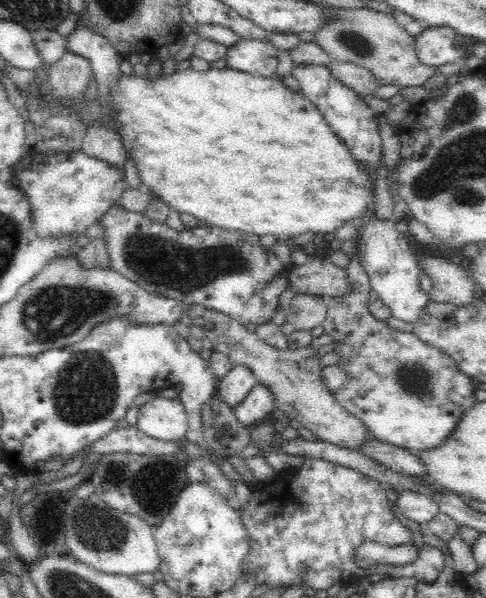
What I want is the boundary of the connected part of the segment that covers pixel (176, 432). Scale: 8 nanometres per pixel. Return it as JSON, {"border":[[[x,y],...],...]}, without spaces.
{"border":[[[160,393],[140,407],[135,426],[161,441],[183,441],[187,433],[187,412],[179,397]]]}

